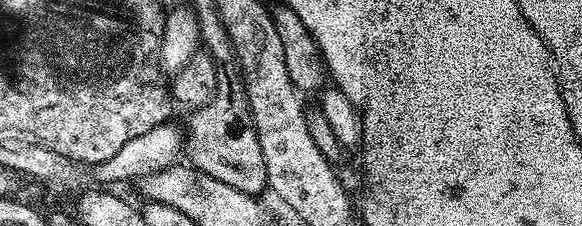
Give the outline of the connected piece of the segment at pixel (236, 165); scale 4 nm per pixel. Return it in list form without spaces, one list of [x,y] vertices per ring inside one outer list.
[[[216,96],[193,117],[194,125],[190,129],[194,143],[193,167],[242,193],[259,196],[268,185],[267,166],[264,165],[263,150],[260,149],[247,100]]]

